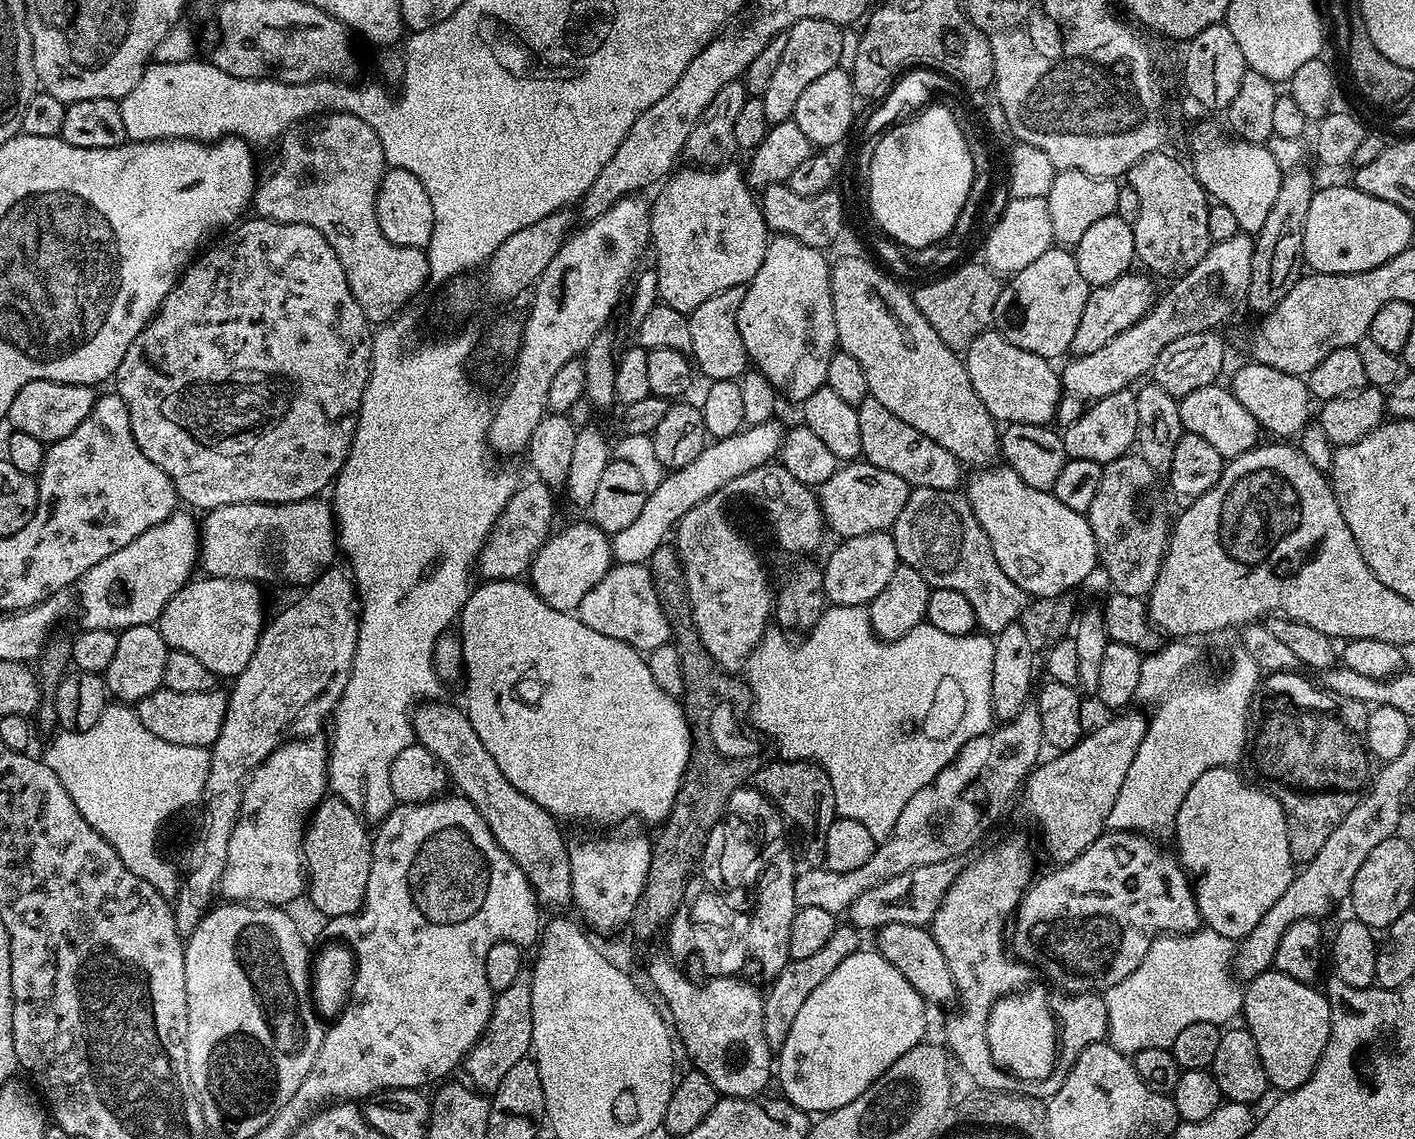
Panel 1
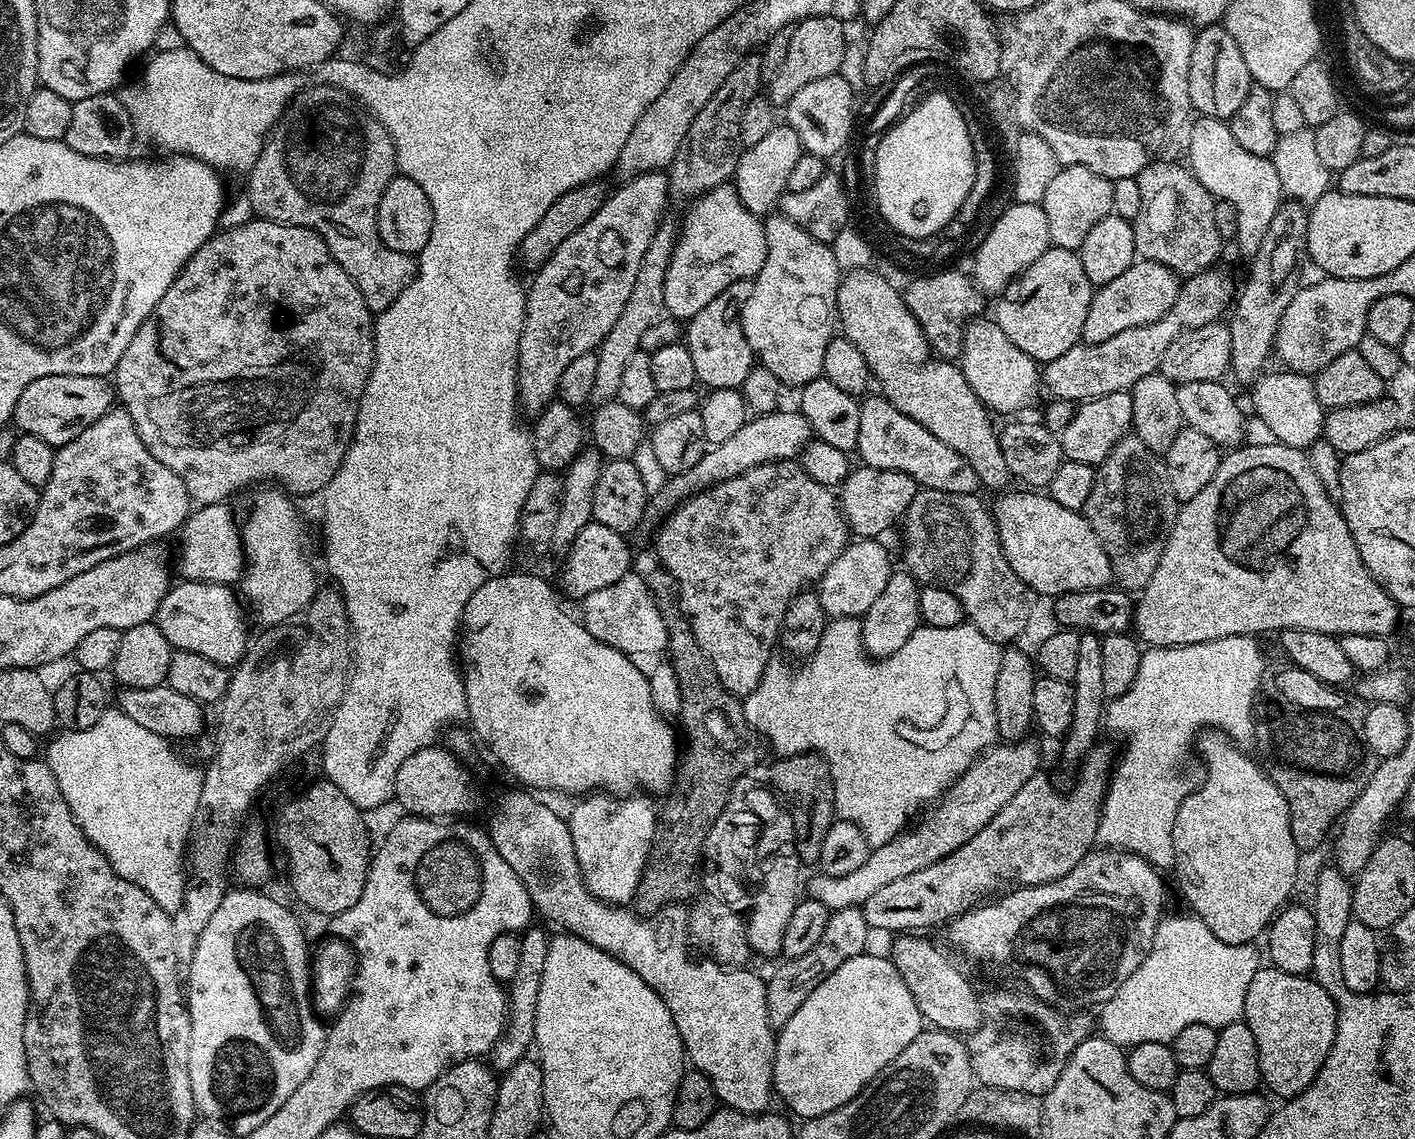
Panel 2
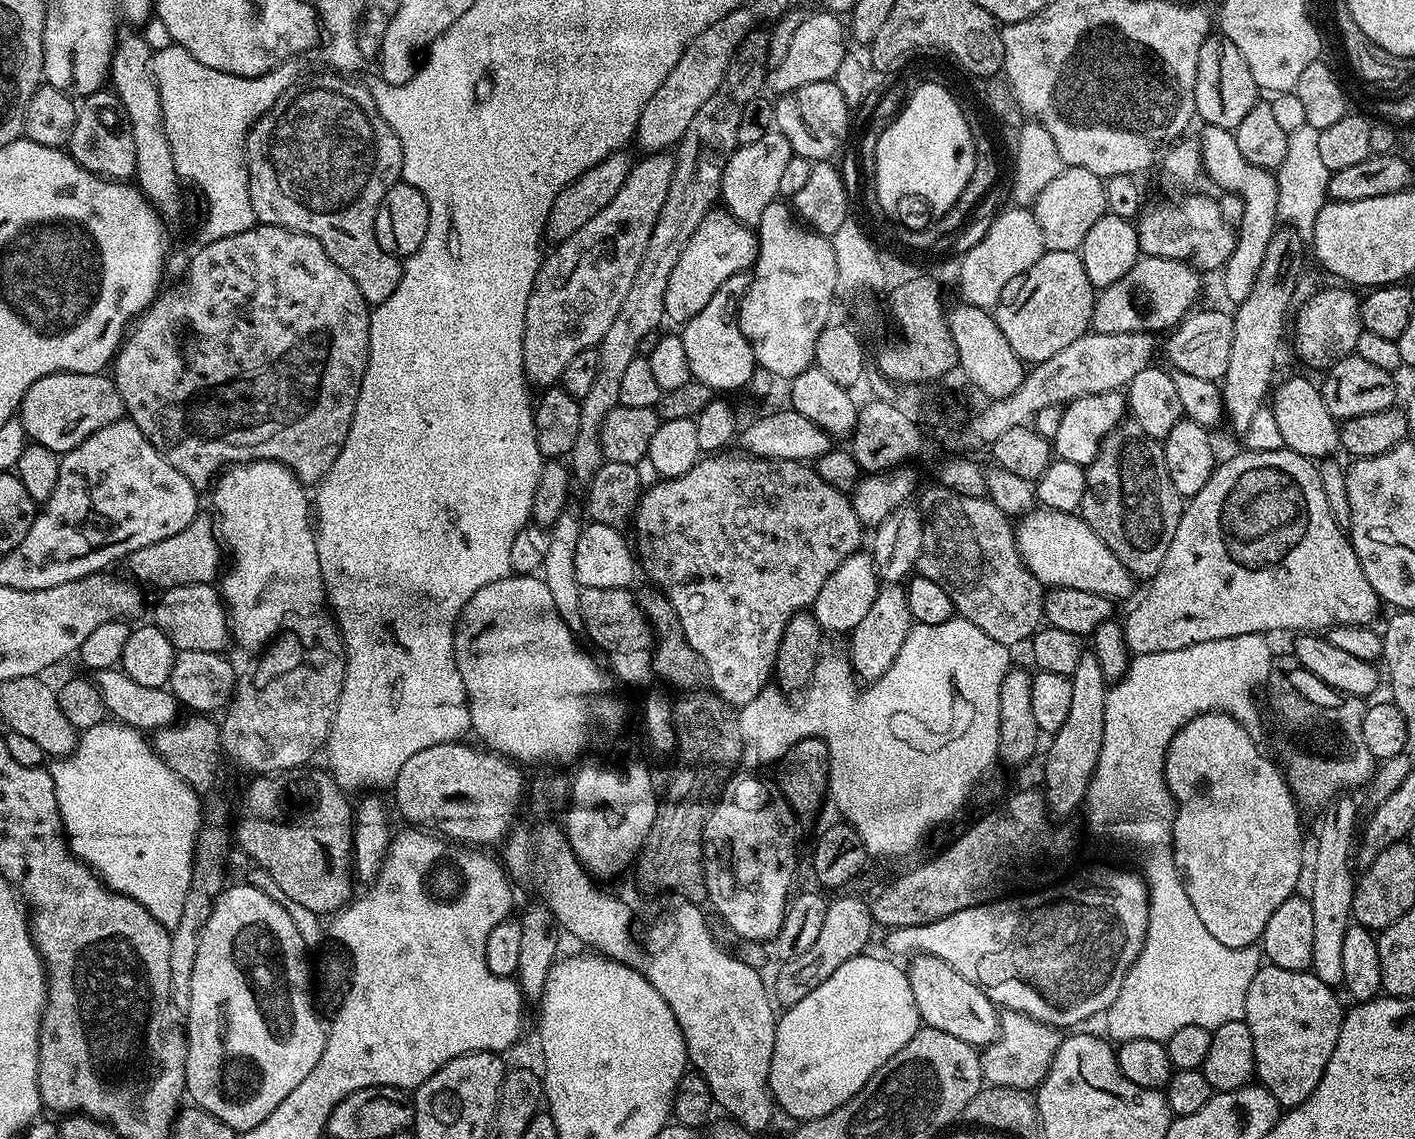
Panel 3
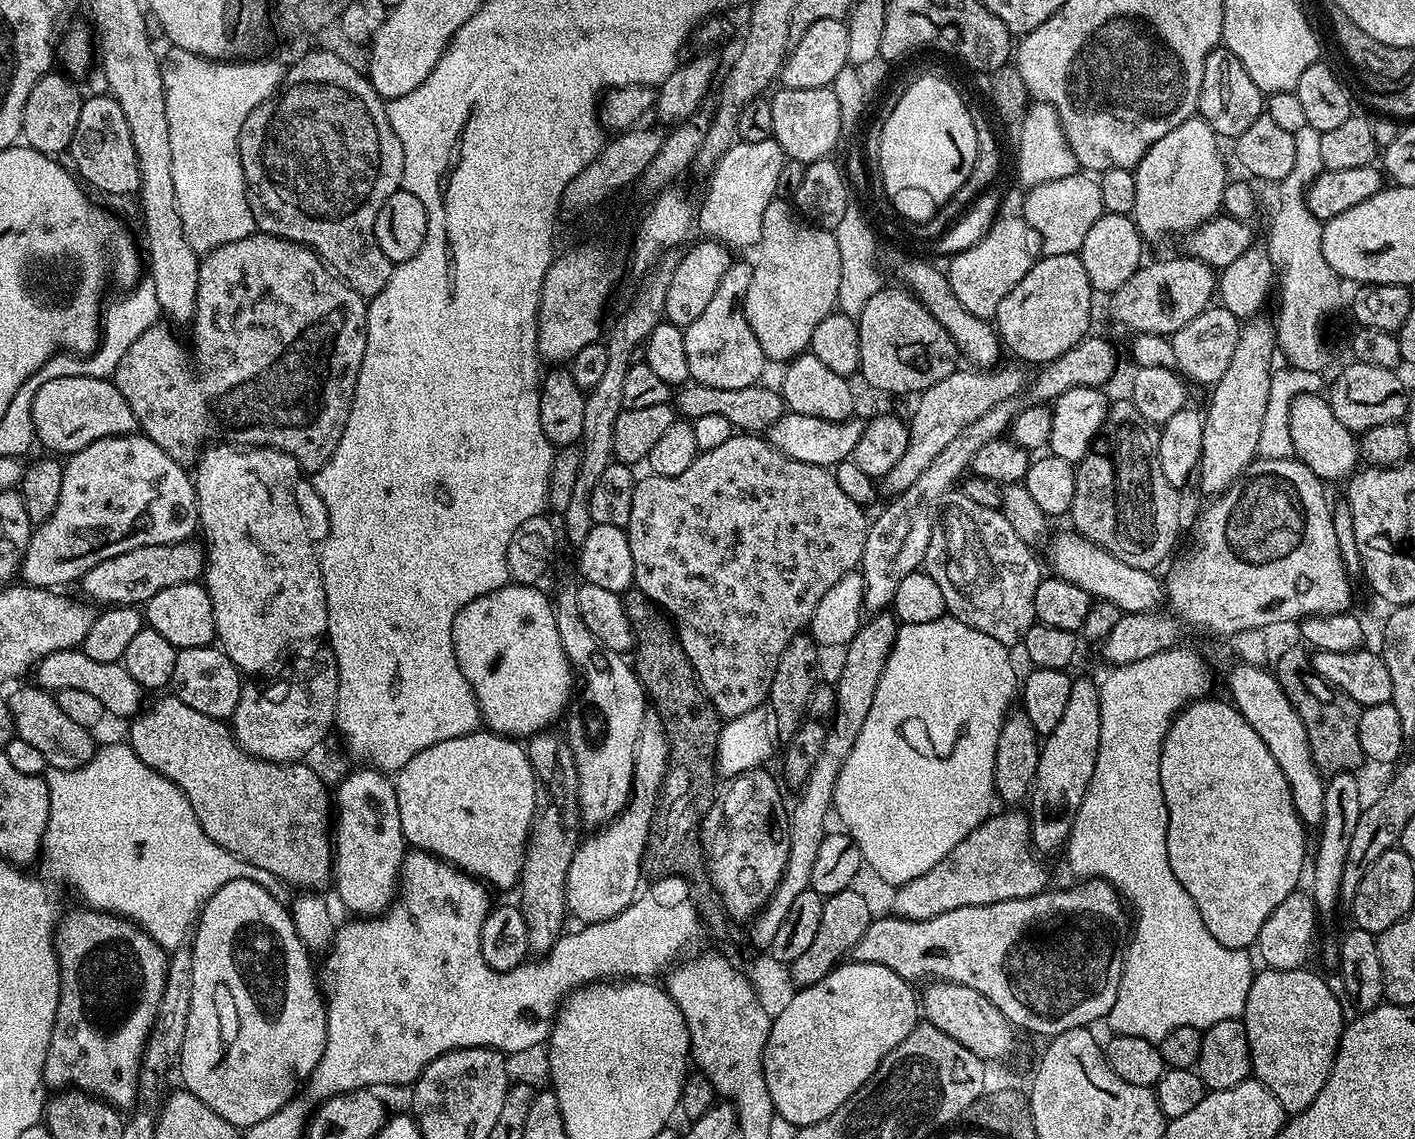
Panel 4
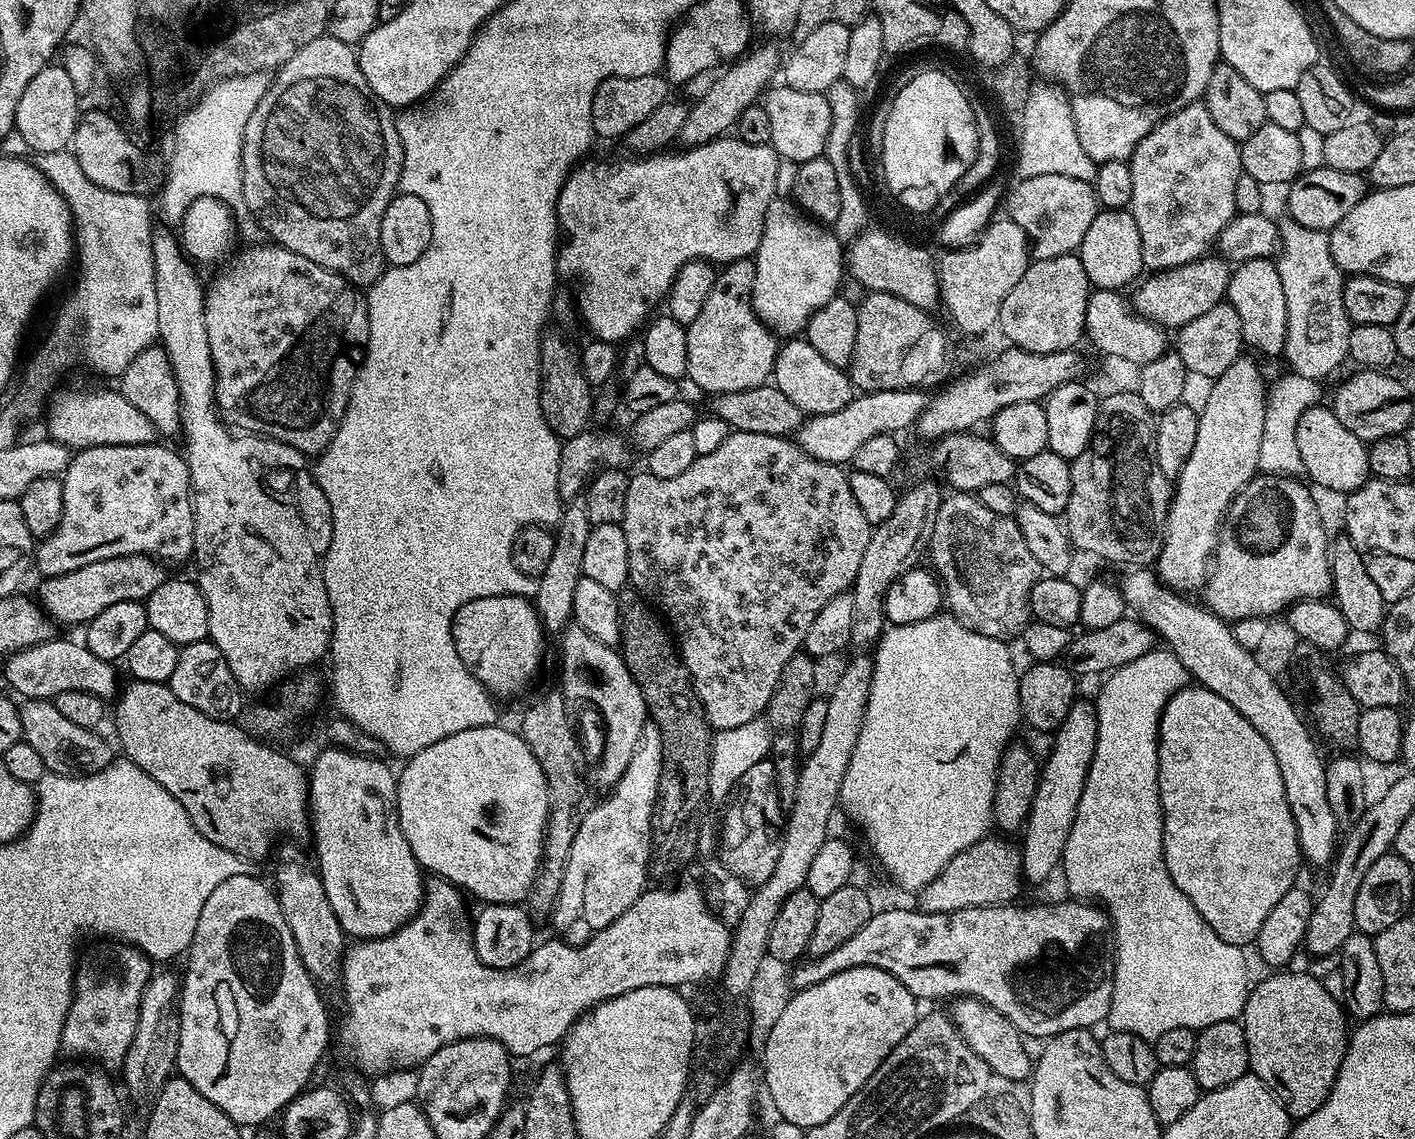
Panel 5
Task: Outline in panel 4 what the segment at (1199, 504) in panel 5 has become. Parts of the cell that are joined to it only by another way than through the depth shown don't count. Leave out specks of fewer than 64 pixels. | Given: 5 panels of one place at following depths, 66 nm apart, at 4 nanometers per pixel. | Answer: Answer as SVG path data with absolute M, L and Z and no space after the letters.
M1252 318L1241 327L1240 337L1238 338L1238 346L1234 346L1234 354L1230 358L1230 366L1226 366L1226 374L1222 374L1222 378L1218 378L1218 382L1211 385L1210 392L1212 397L1208 400L1208 408L1204 412L1204 429L1202 430L1202 458L1200 459L1200 466L1198 469L1198 481L1200 480L1200 488L1204 492L1212 492L1208 494L1219 494L1225 492L1227 488L1233 487L1244 476L1244 467L1257 459L1258 450L1258 434L1261 433L1262 418L1265 415L1266 404L1269 401L1270 380L1274 363L1272 363L1272 355L1276 356L1278 349L1276 345L1276 326L1271 319Z

